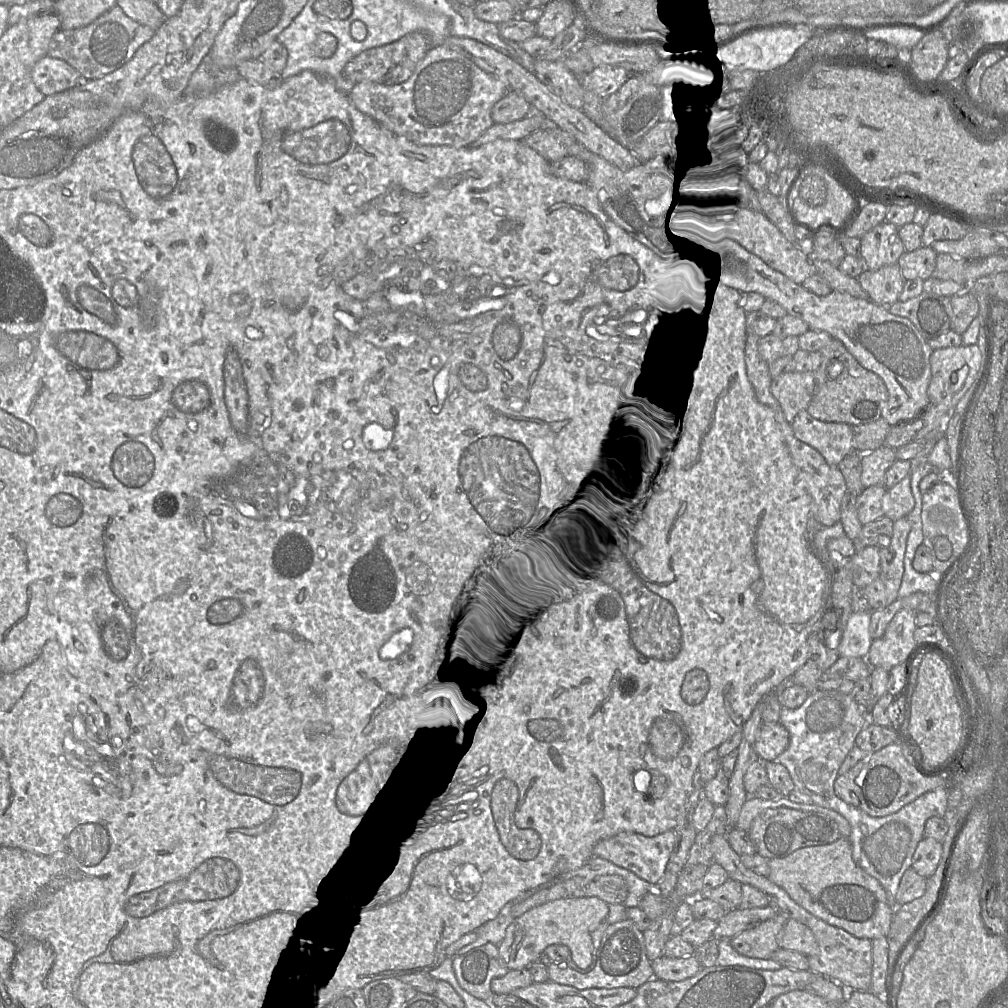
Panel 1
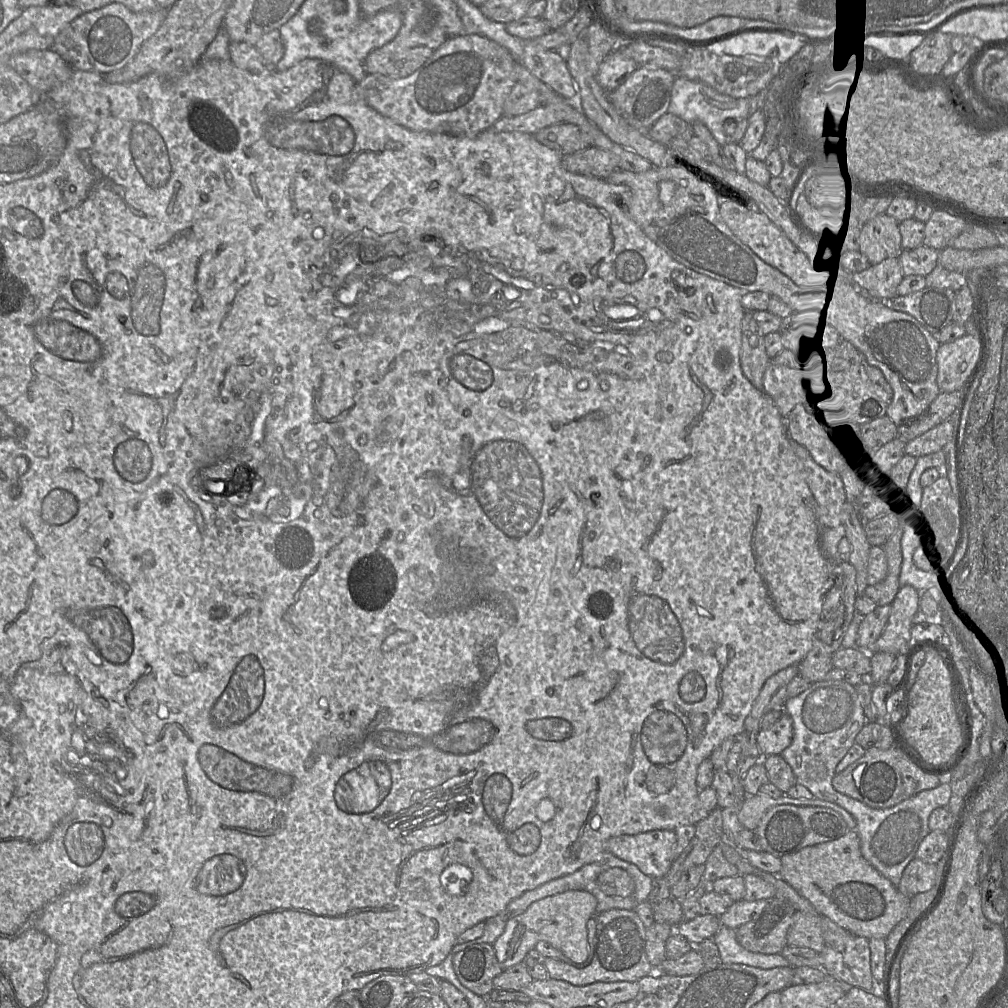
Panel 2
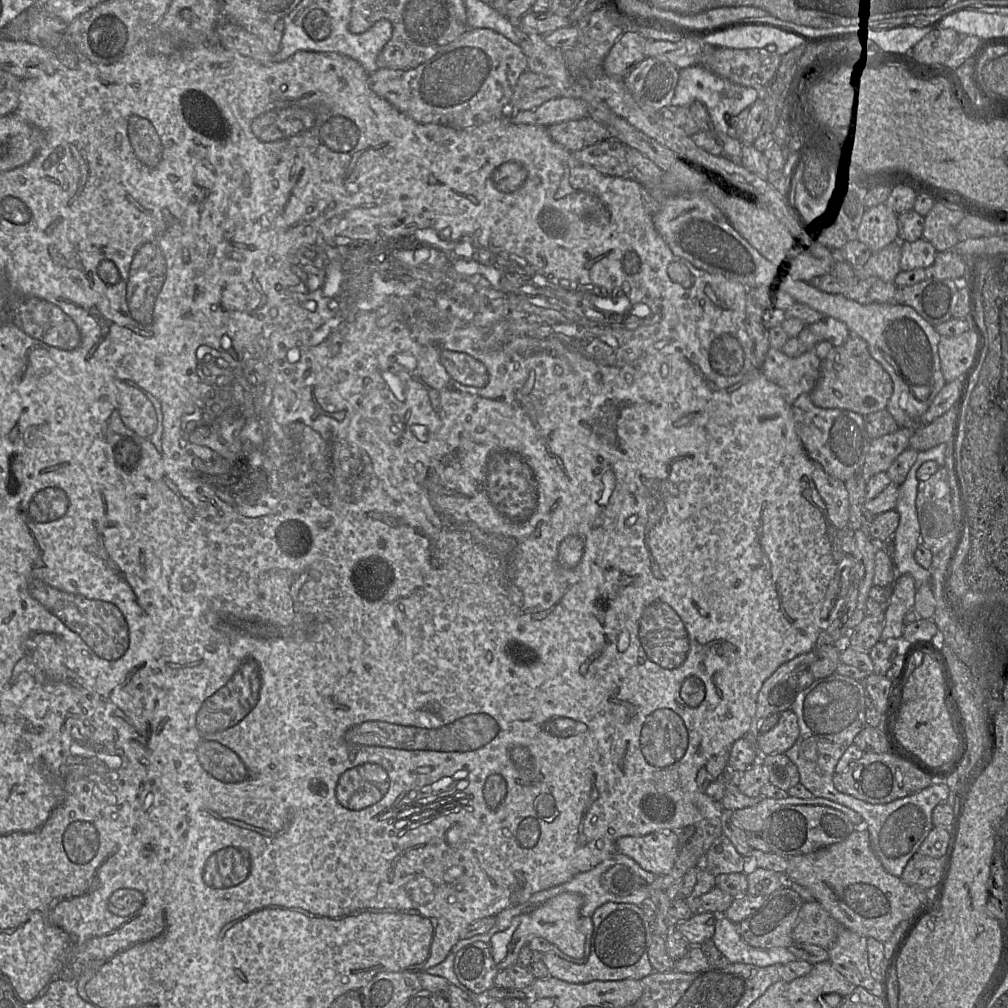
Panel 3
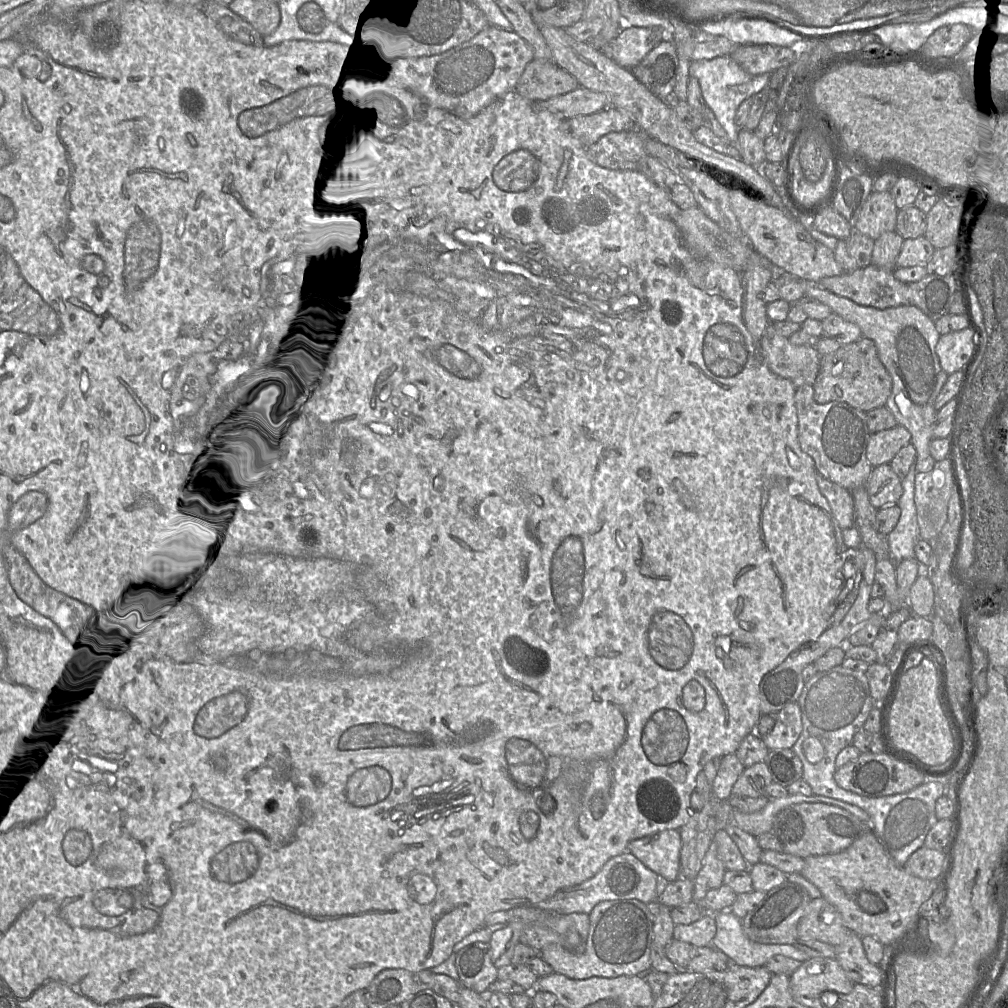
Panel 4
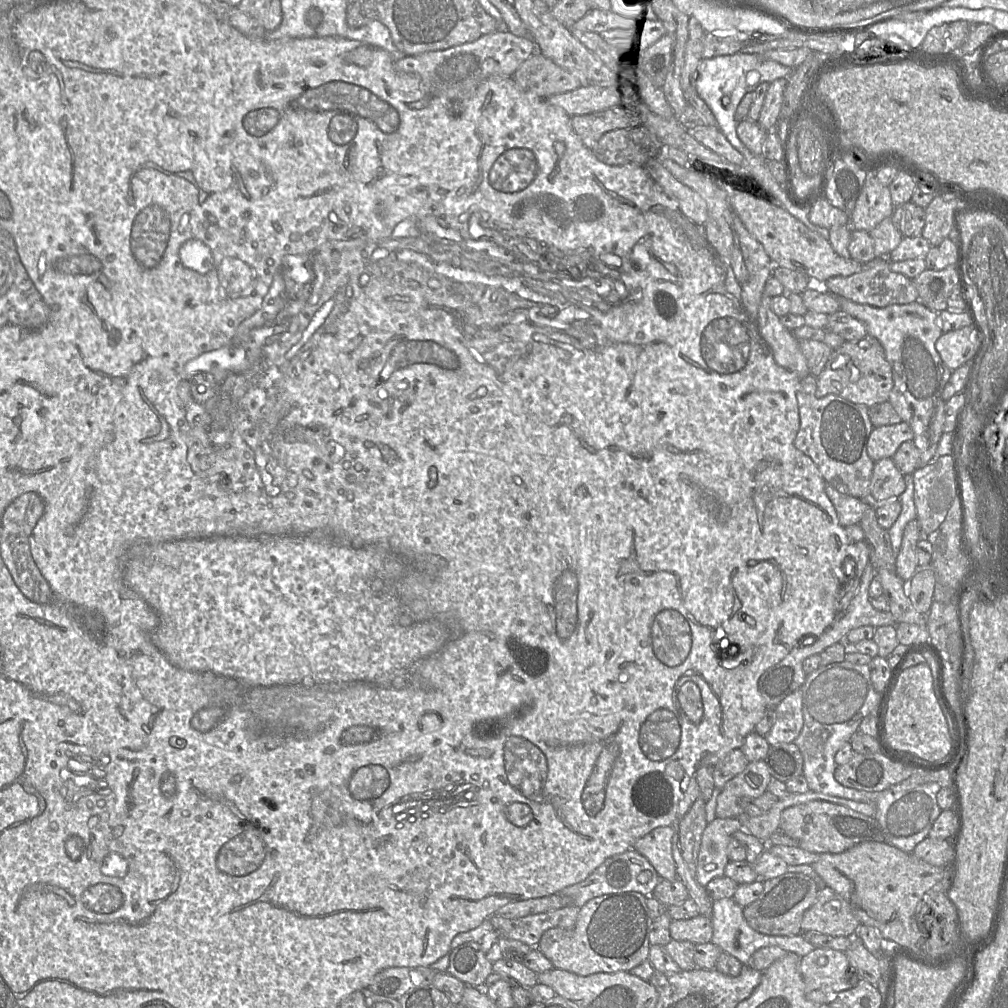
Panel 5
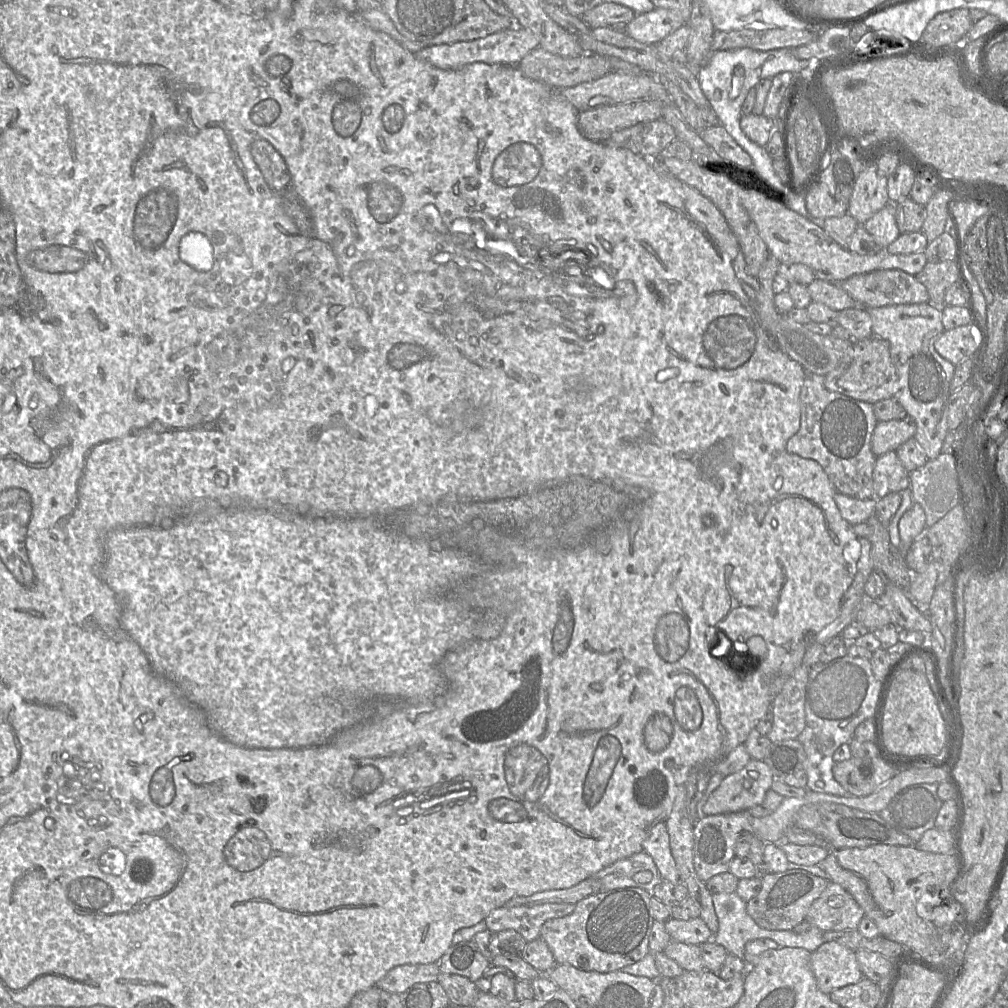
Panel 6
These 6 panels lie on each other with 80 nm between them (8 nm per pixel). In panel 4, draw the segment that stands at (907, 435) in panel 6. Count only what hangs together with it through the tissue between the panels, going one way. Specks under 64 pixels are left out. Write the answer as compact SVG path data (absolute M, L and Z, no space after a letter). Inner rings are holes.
M902 425L870 435L866 456L872 467L890 463L898 451L911 443L911 433Z

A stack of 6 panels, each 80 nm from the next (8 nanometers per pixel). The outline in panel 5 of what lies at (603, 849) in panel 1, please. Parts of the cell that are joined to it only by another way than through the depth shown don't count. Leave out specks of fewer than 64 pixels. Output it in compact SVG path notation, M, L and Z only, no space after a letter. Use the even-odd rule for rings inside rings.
M671 826L658 827L638 839L633 849L643 855L662 878L674 882L678 879L677 867L672 856Z

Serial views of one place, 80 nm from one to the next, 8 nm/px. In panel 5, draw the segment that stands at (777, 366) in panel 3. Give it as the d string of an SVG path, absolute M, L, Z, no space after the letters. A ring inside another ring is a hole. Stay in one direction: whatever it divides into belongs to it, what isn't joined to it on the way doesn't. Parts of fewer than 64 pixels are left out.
M762 295L757 325L762 338L772 350L775 362L796 373L800 378L810 374L807 360L803 355L798 340L780 321L771 307L772 297Z

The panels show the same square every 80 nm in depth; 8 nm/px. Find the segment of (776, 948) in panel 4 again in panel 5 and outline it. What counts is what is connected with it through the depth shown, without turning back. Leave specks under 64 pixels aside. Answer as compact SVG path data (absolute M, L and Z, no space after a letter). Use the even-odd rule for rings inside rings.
M733 898L714 900L711 920L713 926L711 942L737 958L744 966L751 967L753 953L762 947L778 946L787 952L796 953L801 958L815 949L811 943L804 939L803 932L793 936L771 936L753 930L744 918L743 908Z

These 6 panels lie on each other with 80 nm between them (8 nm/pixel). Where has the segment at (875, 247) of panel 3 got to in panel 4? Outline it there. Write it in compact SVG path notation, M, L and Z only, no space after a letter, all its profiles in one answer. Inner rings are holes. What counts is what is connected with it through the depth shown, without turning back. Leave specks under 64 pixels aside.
M874 192L863 204L854 231L876 240L884 232L896 229L898 208L890 192Z

